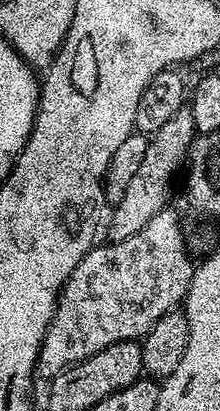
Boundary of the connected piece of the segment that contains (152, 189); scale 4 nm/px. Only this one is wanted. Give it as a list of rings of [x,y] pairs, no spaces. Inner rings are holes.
[[[184,108],[177,116],[173,116],[173,120],[165,123],[165,128],[157,131],[148,141],[145,160],[141,160],[141,168],[137,168],[137,176],[133,176],[133,181],[129,183],[129,189],[122,200],[114,203],[112,210],[115,211],[112,214],[110,211],[109,221],[105,226],[105,234],[107,230],[106,237],[110,241],[129,240],[129,236],[141,232],[141,228],[145,228],[145,224],[149,224],[149,220],[153,220],[157,212],[168,209],[170,202],[167,201],[171,198],[171,185],[174,184],[175,177],[178,174],[180,177],[181,171],[186,167],[191,146],[195,143],[196,137],[197,131],[191,111]]]

